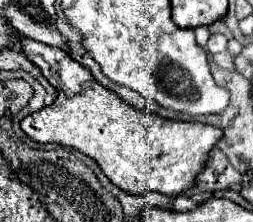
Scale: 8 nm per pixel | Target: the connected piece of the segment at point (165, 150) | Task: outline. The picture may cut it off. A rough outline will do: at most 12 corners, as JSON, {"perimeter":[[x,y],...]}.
{"perimeter":[[58,48],[22,52],[58,92],[22,120],[130,194],[190,188],[220,128],[120,102]]}

